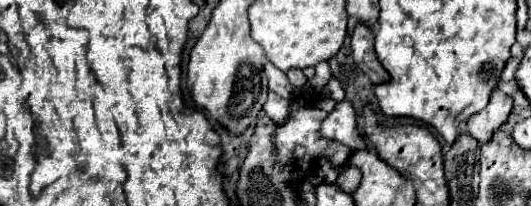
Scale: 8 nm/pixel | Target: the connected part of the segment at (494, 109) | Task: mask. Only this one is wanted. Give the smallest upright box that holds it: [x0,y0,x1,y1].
[466,89,514,143]

